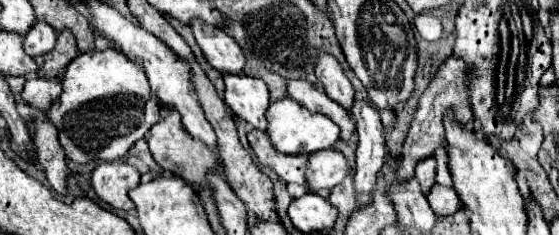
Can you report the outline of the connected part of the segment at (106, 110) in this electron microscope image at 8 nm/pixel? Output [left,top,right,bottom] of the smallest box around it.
[21,47,159,163]

